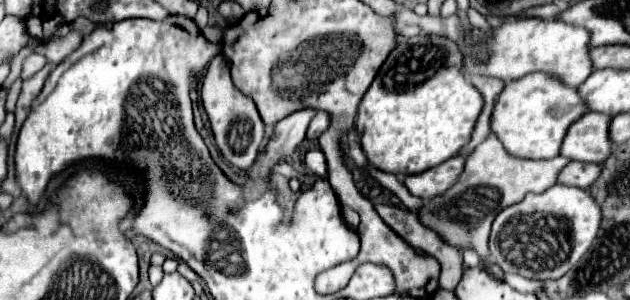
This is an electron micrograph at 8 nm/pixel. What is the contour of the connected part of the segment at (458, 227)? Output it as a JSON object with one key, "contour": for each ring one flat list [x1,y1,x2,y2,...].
{"contour":[[494,133,488,135,468,157,460,181,448,189,448,193,424,201,418,217,430,229,434,229,446,243,464,249,472,247,482,259,490,257,488,235,494,217,512,203,518,203,526,193,542,193,556,185,560,169,568,165,568,157,554,159,520,159,512,157]]}

